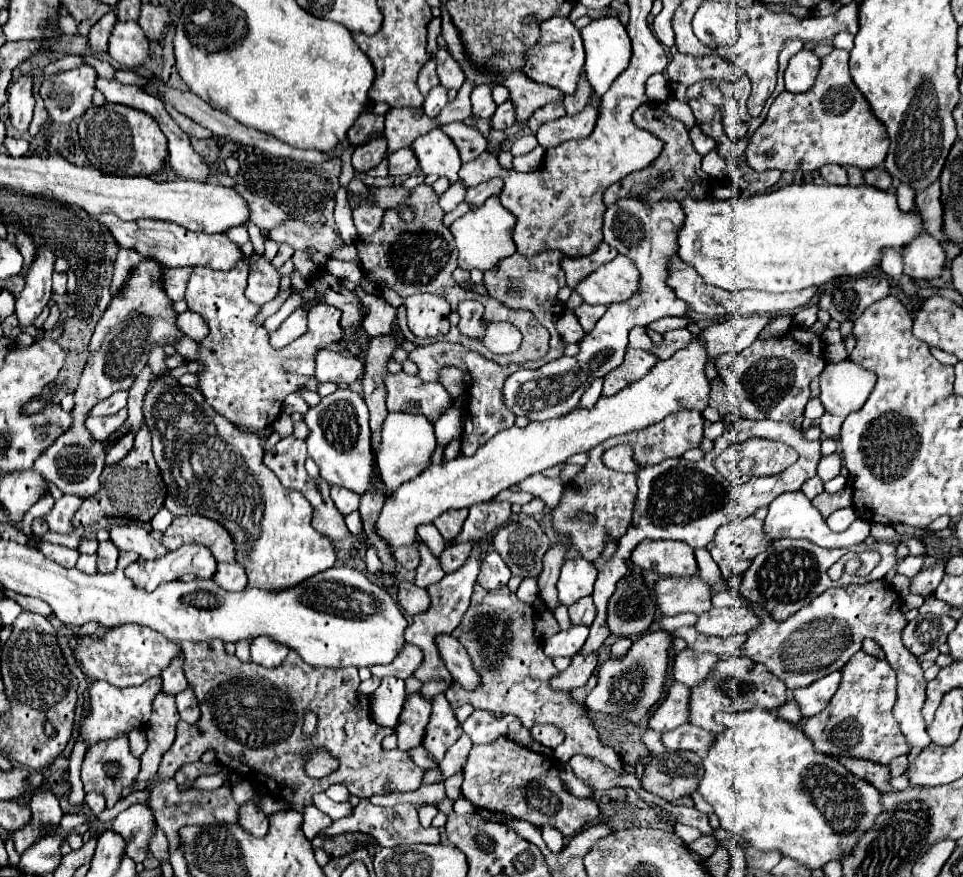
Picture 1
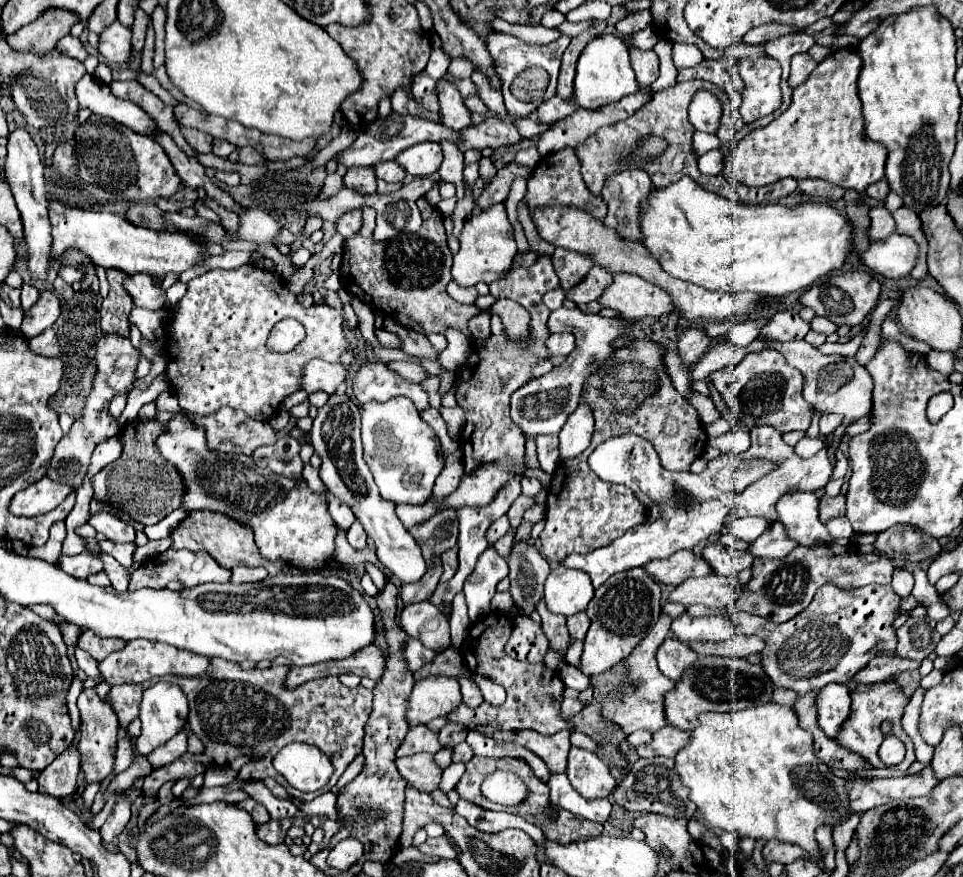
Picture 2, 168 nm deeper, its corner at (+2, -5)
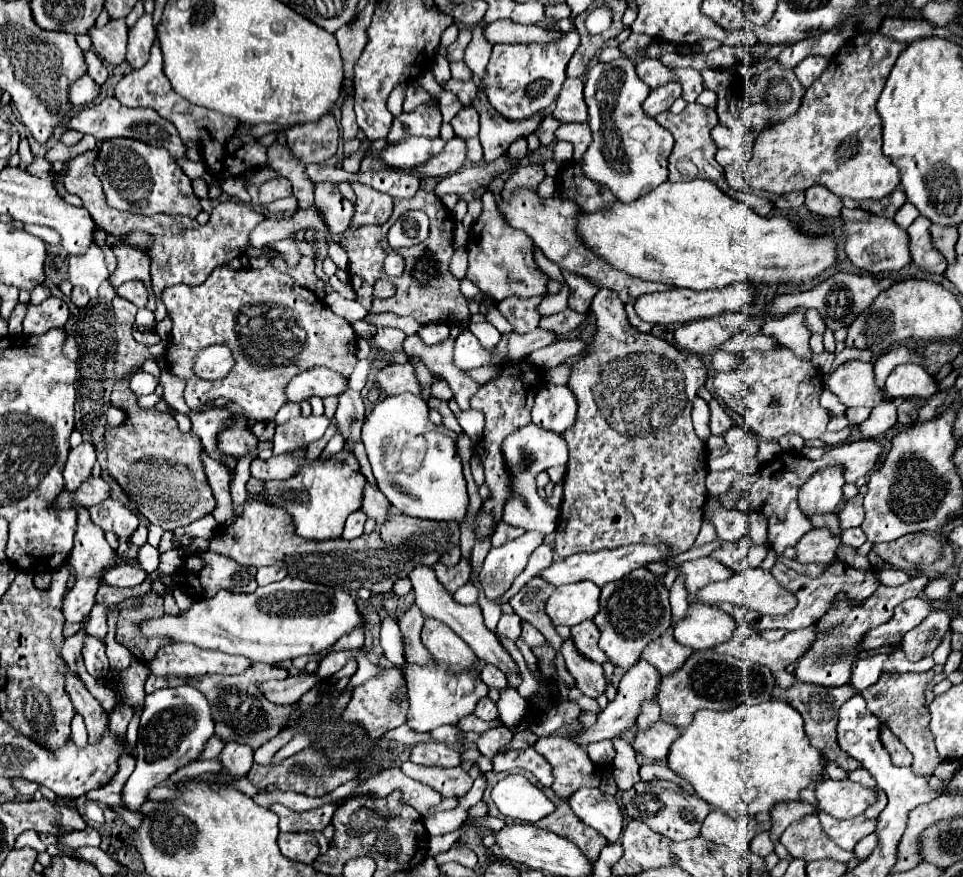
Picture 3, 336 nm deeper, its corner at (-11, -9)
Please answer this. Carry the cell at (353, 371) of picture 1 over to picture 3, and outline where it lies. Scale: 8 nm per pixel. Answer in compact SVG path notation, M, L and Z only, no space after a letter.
M316 367L316 369L308 369L308 371L296 375L286 387L286 397L288 397L288 401L300 403L312 395L338 397L344 389L346 389L344 375L340 375L328 367Z

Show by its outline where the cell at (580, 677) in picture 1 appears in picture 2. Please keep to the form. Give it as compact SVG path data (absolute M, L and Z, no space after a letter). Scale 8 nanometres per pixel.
M629 569L611 575L599 589L585 609L591 619L591 627L585 637L585 651L581 657L581 671L585 675L599 675L613 669L625 659L633 647L649 633L661 613L661 591L659 585L641 569Z

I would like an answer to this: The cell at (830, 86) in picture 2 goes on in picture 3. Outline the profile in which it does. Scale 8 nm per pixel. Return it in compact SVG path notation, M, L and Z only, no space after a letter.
M858 33L848 39L840 53L830 61L828 69L814 81L802 99L802 105L794 117L764 129L756 137L754 153L750 161L744 163L742 173L746 183L754 191L768 193L790 193L790 191L806 191L812 185L824 185L840 197L850 197L856 201L862 199L882 199L892 193L900 185L900 173L892 159L882 153L882 133L880 133L880 117L876 113L876 101L882 93L884 81L896 63L896 57L906 47L906 43L896 43L878 33Z

